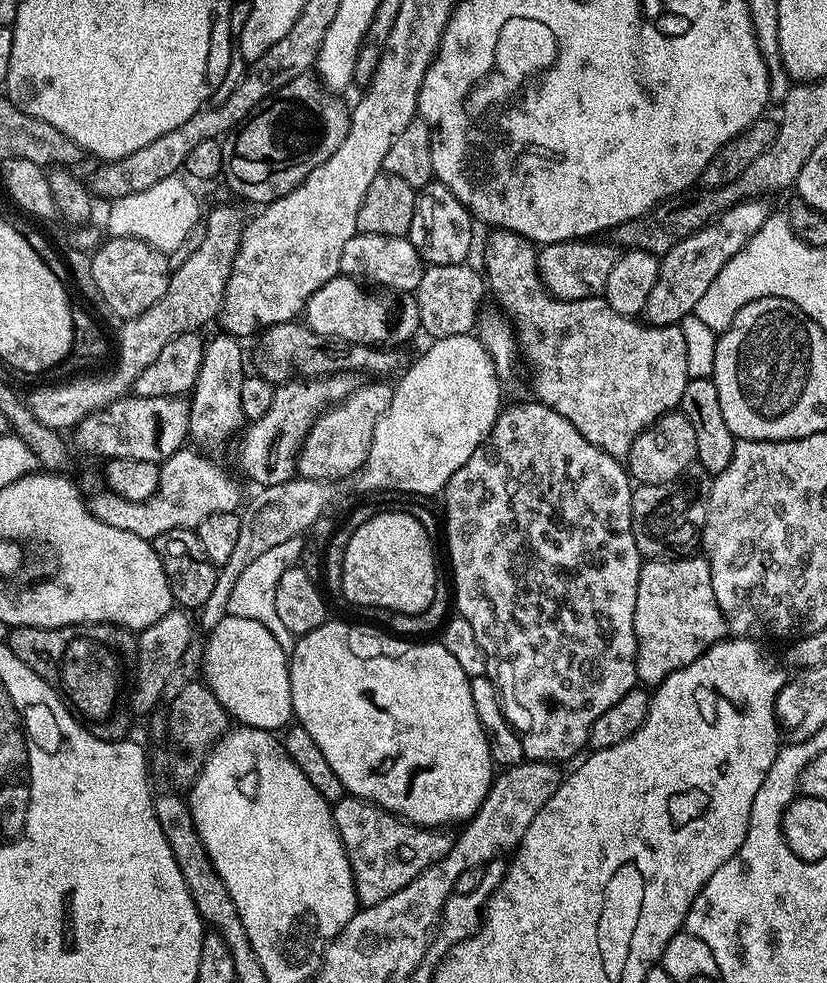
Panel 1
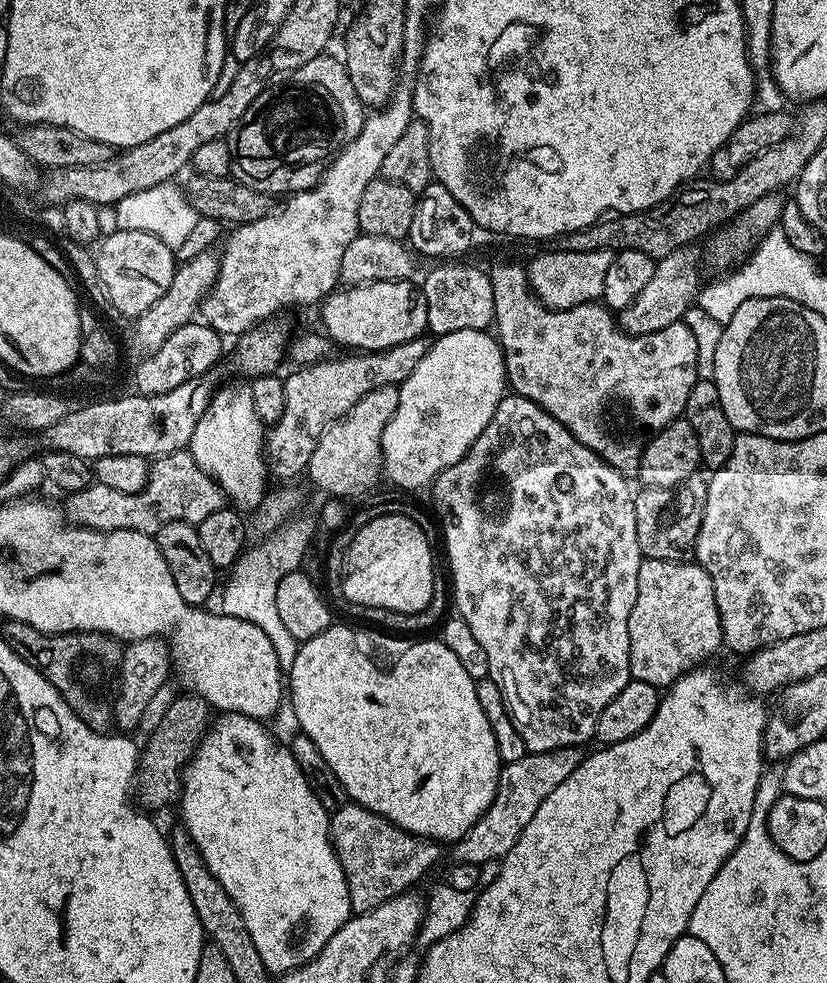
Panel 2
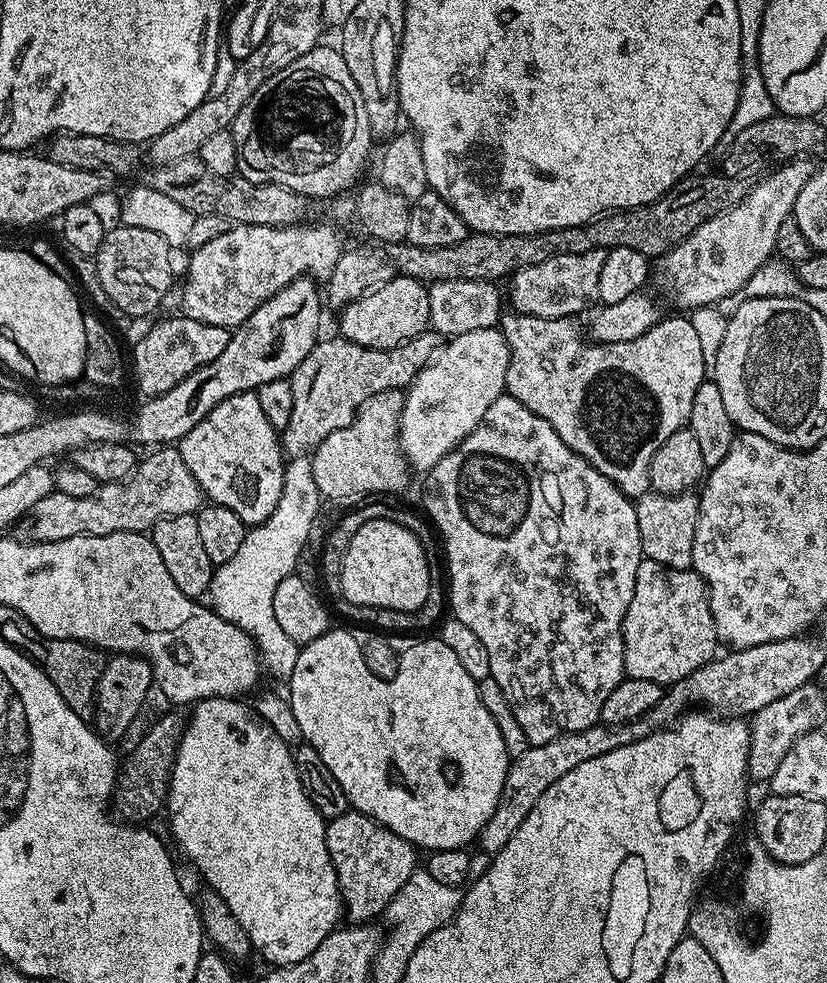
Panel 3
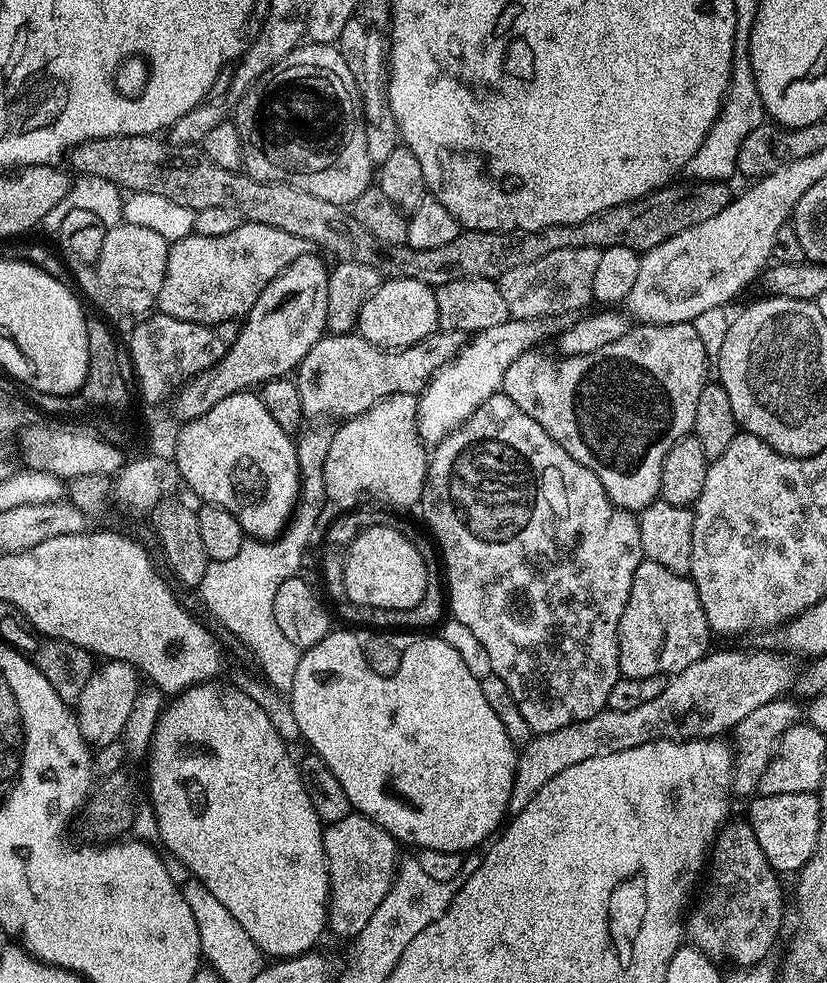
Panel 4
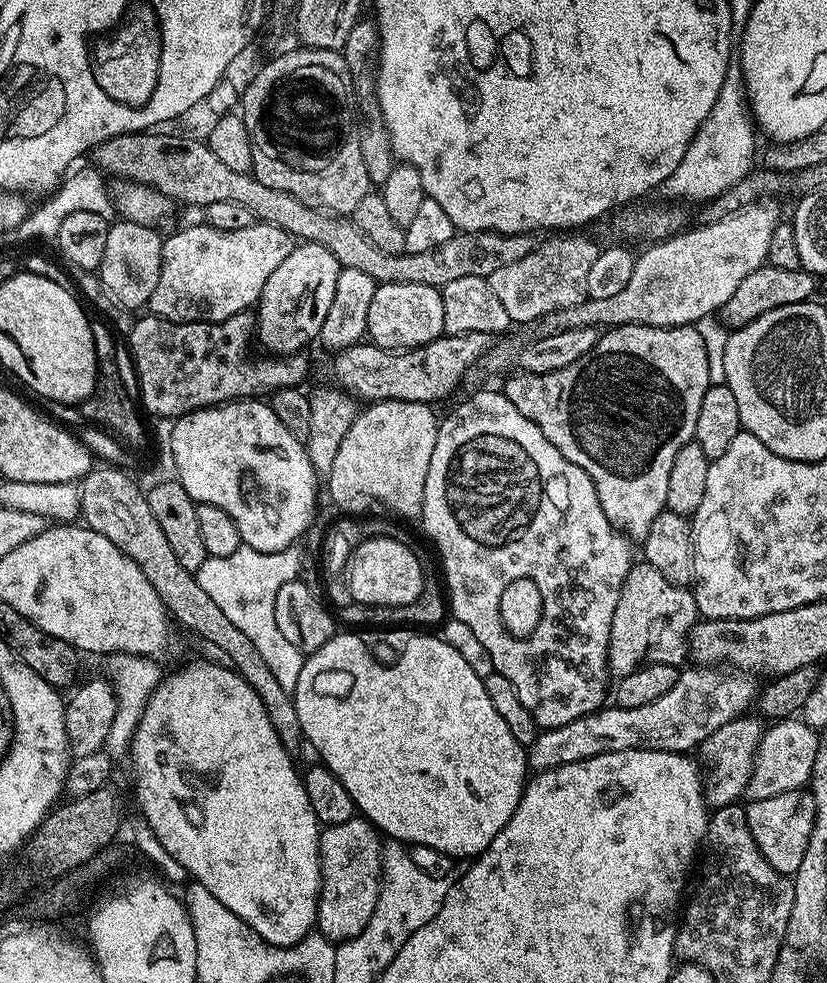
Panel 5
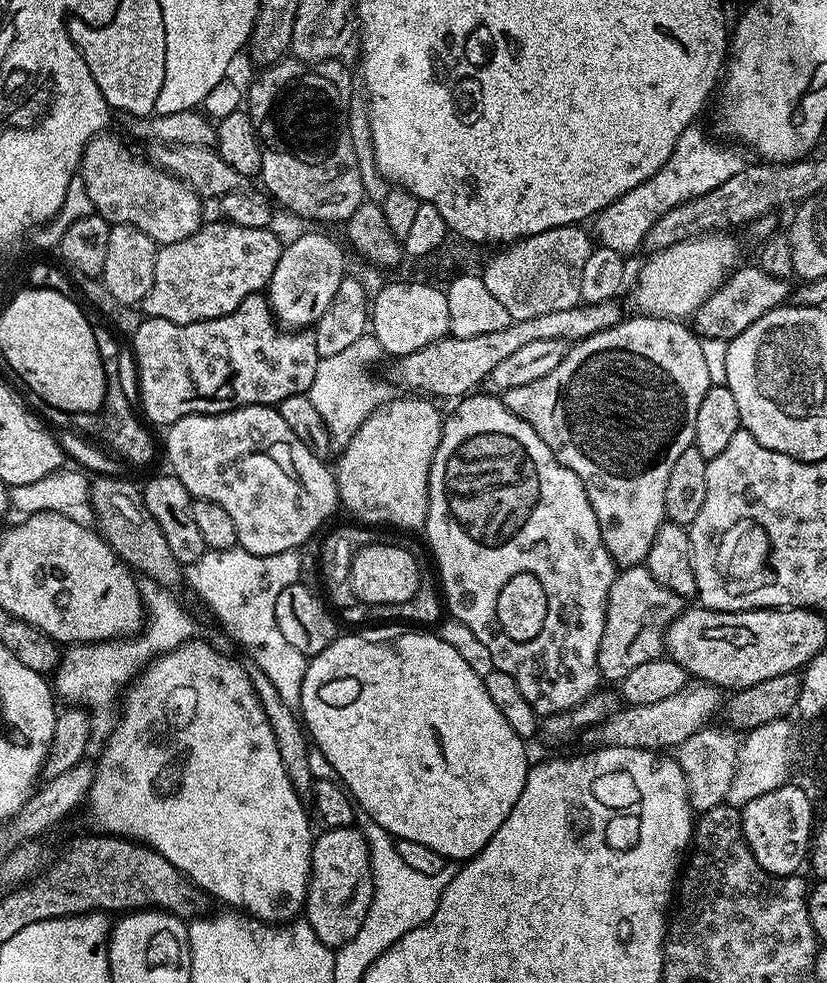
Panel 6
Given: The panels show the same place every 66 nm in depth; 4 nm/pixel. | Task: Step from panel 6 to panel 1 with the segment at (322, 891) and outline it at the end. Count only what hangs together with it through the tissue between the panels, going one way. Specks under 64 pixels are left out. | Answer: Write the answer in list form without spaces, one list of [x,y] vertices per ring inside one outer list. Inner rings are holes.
[[[346,794],[333,804],[332,817],[350,862],[357,901],[366,908],[390,898],[390,894],[398,894],[402,886],[414,882],[426,866],[438,862],[438,858],[448,853],[453,842],[447,831],[410,824],[393,812],[387,812],[385,808],[357,796]]]

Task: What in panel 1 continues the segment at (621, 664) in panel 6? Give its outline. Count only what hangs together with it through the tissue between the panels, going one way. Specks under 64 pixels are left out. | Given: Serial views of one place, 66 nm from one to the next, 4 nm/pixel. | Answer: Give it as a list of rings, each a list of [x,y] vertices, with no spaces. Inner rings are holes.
[[[703,555],[692,556],[689,560],[684,558],[665,558],[663,560],[649,560],[641,563],[640,577],[638,578],[638,598],[634,602],[634,634],[636,635],[636,679],[641,685],[655,686],[663,682],[667,676],[674,674],[674,670],[682,670],[682,666],[690,666],[710,646],[714,646],[719,640],[725,639],[728,632],[728,623],[724,620],[722,610],[714,598],[714,586],[710,582],[710,566]]]

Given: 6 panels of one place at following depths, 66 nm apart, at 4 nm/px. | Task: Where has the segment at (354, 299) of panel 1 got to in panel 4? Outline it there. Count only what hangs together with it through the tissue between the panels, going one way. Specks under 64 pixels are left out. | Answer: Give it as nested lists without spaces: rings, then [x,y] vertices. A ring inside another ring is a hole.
[[[414,278],[385,279],[378,290],[366,298],[366,306],[362,306],[356,328],[359,336],[379,348],[395,350],[414,346],[440,328],[436,289],[426,282],[414,282]]]

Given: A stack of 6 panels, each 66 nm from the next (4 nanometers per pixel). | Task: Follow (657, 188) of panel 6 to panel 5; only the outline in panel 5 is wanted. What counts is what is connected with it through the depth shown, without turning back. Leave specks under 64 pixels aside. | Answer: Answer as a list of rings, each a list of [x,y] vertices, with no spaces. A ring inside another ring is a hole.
[[[733,58],[728,62],[722,90],[718,90],[718,98],[706,122],[698,126],[698,134],[694,134],[690,146],[686,146],[686,154],[682,162],[678,162],[678,170],[674,170],[674,174],[663,182],[662,192],[668,195],[665,197],[672,202],[709,202],[718,199],[724,191],[730,190],[753,171],[756,136],[758,132],[750,115],[750,101],[744,91],[744,69],[739,59]]]

